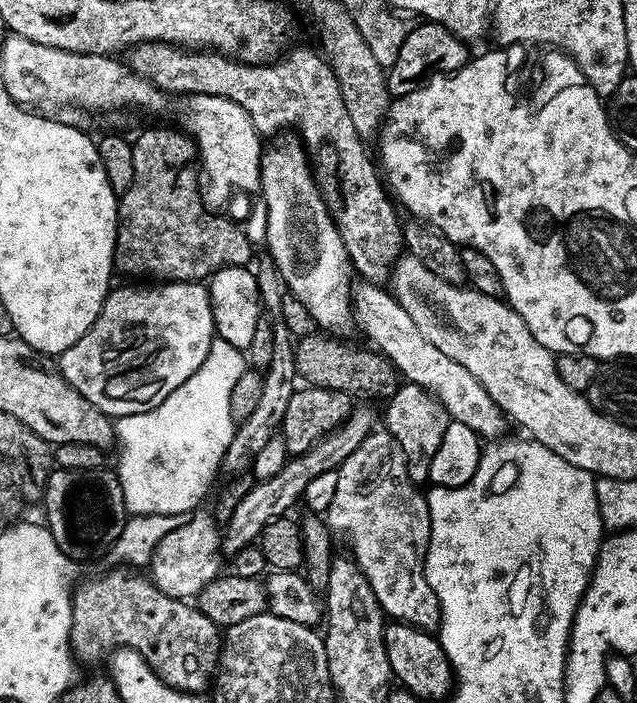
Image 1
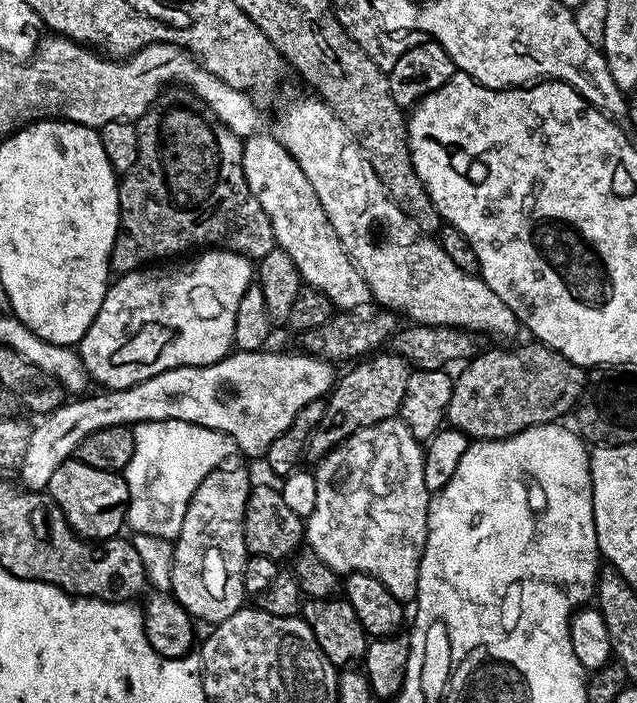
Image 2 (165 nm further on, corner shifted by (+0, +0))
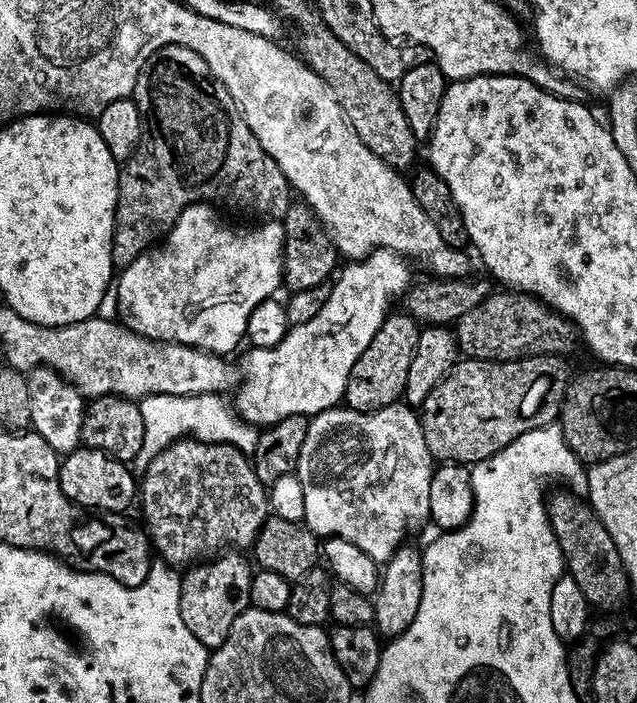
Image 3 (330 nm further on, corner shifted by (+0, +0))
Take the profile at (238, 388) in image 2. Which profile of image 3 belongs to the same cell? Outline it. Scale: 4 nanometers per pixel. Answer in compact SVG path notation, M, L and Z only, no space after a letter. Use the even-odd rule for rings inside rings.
M389 248L373 250L362 260L345 263L339 269L340 281L335 281L330 290L330 298L326 298L326 306L310 318L305 324L294 324L289 327L286 338L278 342L278 346L269 348L249 347L244 361L238 364L238 387L235 389L236 404L234 411L241 420L253 426L267 426L282 422L282 418L291 416L314 417L327 408L335 408L344 399L344 391L350 378L350 370L354 370L354 362L370 346L370 338L378 334L385 316L389 315L392 299L403 297L413 283L414 277L405 257L391 252Z

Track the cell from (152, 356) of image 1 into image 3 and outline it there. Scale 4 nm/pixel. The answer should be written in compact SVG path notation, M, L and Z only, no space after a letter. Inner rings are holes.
M208 202L184 208L162 242L122 269L114 284L114 296L116 292L119 319L125 328L150 340L185 344L217 354L232 354L228 352L234 351L240 340L242 344L250 310L254 310L258 302L269 299L276 287L281 287L284 226L280 222L260 222L255 225L257 228L235 232L216 217L215 211L217 209Z

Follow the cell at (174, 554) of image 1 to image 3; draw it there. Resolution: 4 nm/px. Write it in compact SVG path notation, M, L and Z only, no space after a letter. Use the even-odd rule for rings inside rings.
M226 552L211 562L200 562L183 573L179 590L179 609L182 622L190 634L209 650L226 640L234 618L250 606L249 592L253 569L238 552ZM216 560L216 561L215 561ZM213 562L213 563L212 563ZM212 563L212 564L208 564Z

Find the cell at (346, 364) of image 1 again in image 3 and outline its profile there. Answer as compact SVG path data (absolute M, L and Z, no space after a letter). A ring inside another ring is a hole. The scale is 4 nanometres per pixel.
M496 291L455 322L456 346L465 357L482 360L516 360L536 355L567 357L576 344L578 348L576 325L561 312L525 292Z

